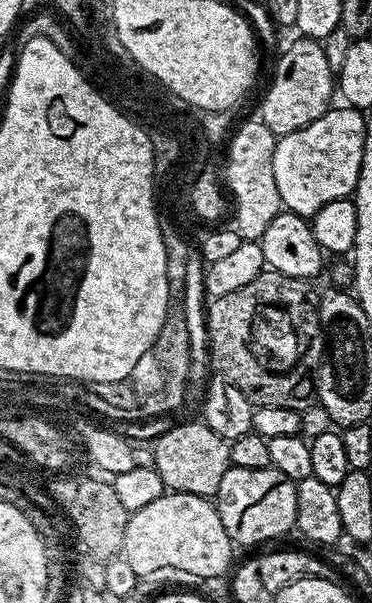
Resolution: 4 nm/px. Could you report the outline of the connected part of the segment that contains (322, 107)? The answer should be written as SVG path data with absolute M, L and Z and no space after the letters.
M304 36L296 39L281 54L269 91L261 102L259 118L276 136L290 134L323 116L331 108L329 102L335 98L335 72L327 64L324 45L320 41Z

